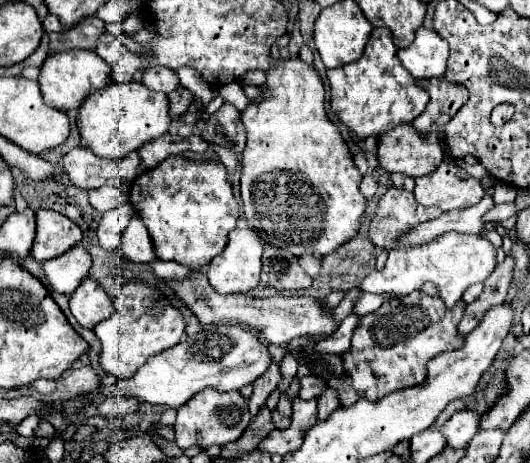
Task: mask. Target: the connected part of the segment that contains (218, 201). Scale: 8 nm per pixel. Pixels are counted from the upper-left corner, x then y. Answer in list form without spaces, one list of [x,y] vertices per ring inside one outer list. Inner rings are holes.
[[[170,155],[158,167],[142,173],[130,187],[130,203],[150,233],[156,257],[162,261],[176,261],[190,271],[202,269],[212,261],[212,257],[220,255],[222,249],[226,249],[228,233],[236,227],[236,221],[240,217],[238,201],[234,199],[232,185],[226,177],[226,167],[220,161],[198,163],[186,161],[180,155]]]

